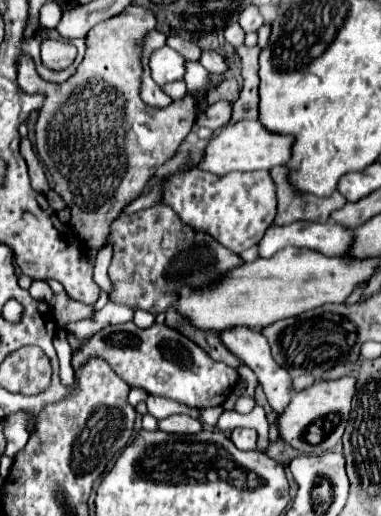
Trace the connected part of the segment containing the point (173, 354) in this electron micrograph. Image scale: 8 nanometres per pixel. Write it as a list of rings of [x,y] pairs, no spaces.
[[[134,323],[104,327],[72,353],[74,371],[94,357],[104,359],[130,387],[142,387],[152,395],[166,395],[198,409],[222,405],[238,381],[234,369],[210,361],[196,343],[166,325],[152,325],[148,329],[140,329]]]

